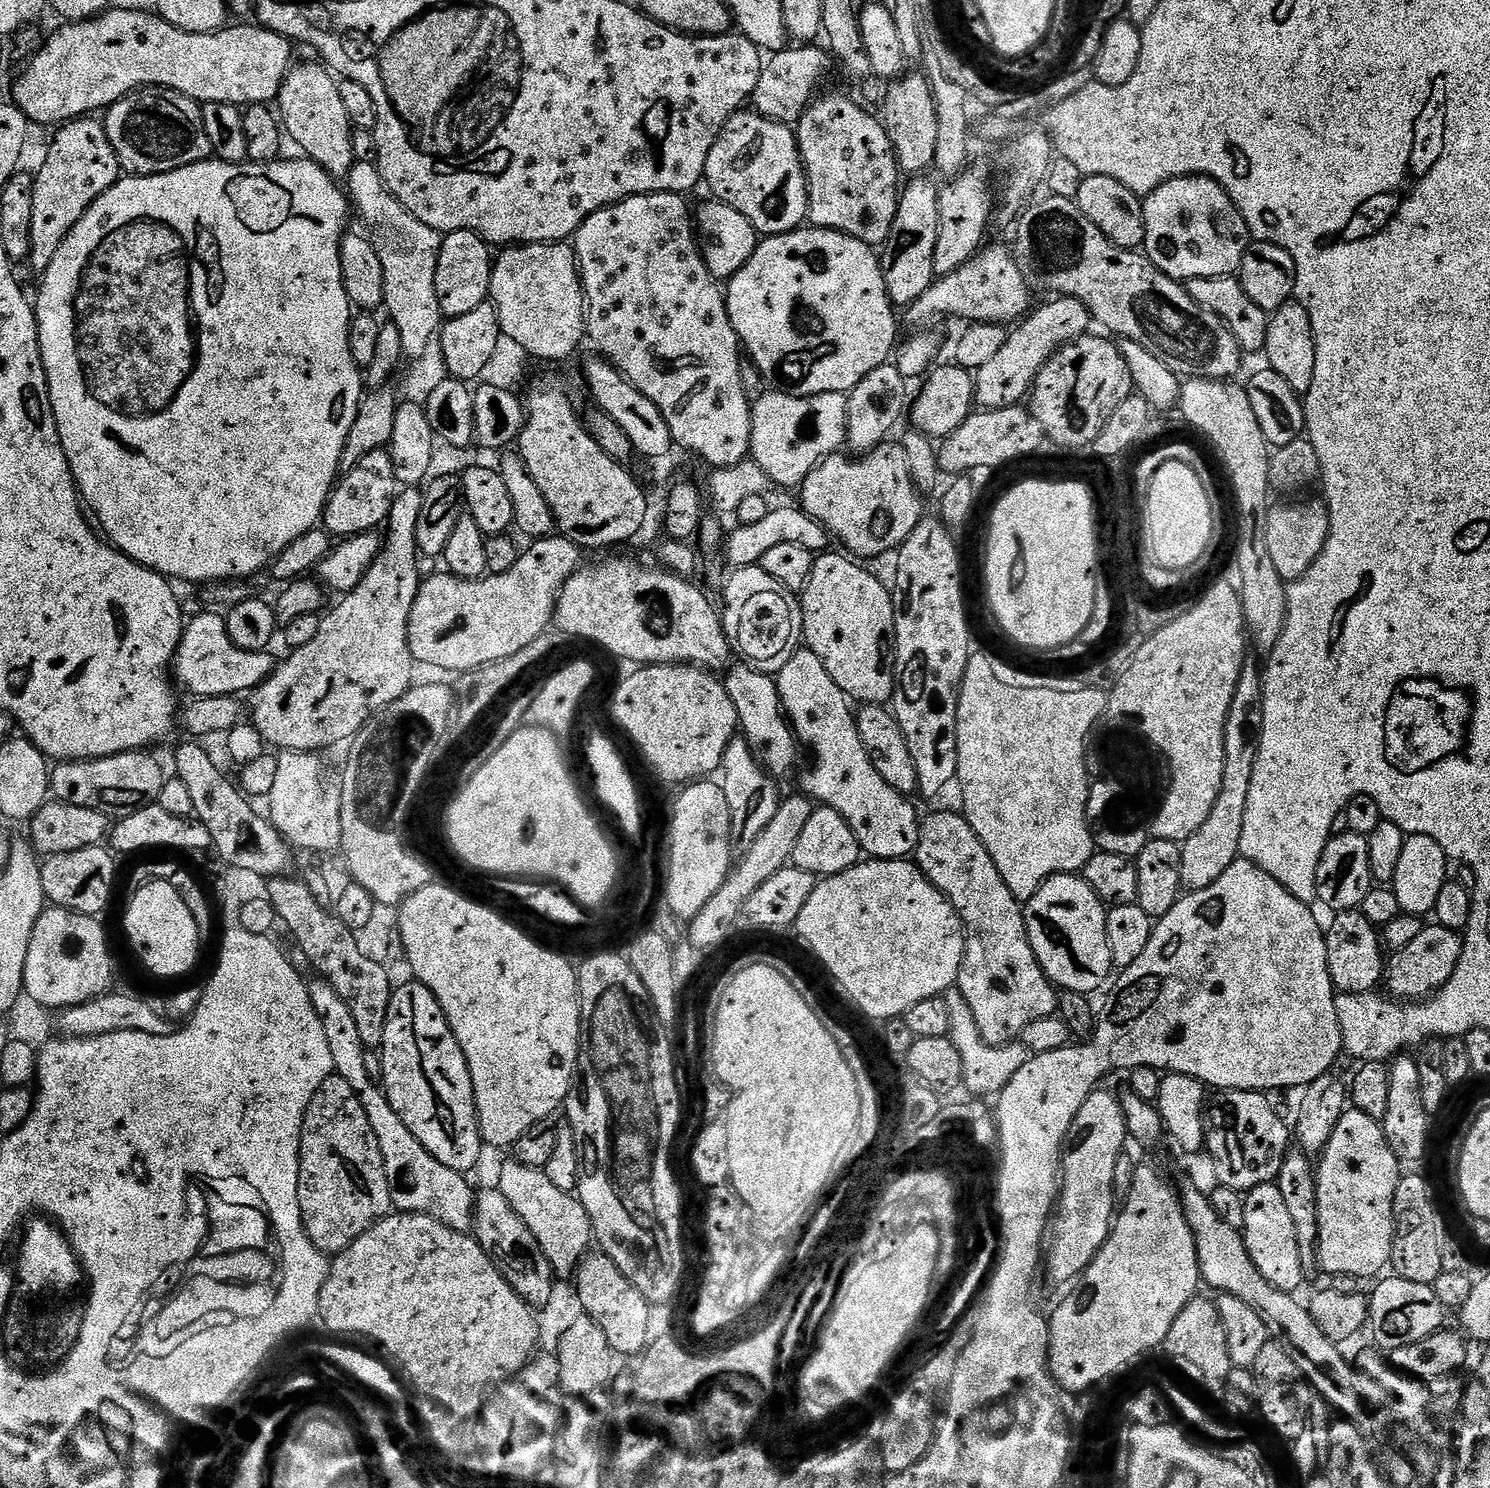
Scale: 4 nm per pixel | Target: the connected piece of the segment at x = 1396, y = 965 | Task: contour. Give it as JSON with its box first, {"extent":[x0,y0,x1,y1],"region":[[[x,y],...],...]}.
{"extent":[1383,922,1464,1002],"region":[[[1435,922],[1429,923],[1422,934],[1414,938],[1414,942],[1409,942],[1407,946],[1402,946],[1402,950],[1387,957],[1383,983],[1386,988],[1388,984],[1387,991],[1395,999],[1401,1002],[1419,1002],[1450,982],[1450,974],[1454,974],[1463,949],[1464,937],[1460,932],[1443,928]]]}

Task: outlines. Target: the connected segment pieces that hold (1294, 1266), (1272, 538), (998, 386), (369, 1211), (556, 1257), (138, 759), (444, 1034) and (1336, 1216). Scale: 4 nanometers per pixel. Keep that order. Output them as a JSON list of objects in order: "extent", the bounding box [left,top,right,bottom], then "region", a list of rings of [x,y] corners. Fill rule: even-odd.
[{"extent":[1244,1182,1306,1293],"region":[[[1273,1182],[1254,1186],[1244,1196],[1244,1241],[1246,1250],[1250,1250],[1250,1258],[1254,1266],[1274,1286],[1283,1292],[1299,1293],[1306,1273],[1302,1266],[1302,1254],[1298,1250],[1298,1234],[1294,1234],[1294,1218],[1290,1218],[1282,1193]]]},{"extent":[1266,498,1329,582],"region":[[[1304,498],[1300,505],[1283,502],[1277,508],[1276,505],[1269,507],[1266,518],[1266,550],[1270,550],[1270,558],[1285,582],[1300,580],[1302,574],[1314,566],[1314,558],[1318,558],[1318,554],[1322,554],[1322,546],[1326,546],[1329,530],[1328,505],[1323,499]]]},{"extent":[975,296,1093,409],"region":[[[1075,296],[1048,299],[1052,300],[1046,301],[1041,308],[1033,307],[1009,331],[1002,350],[991,362],[986,362],[981,368],[975,369],[975,403],[981,409],[1017,407],[1023,401],[1020,399],[1023,396],[1025,399],[1031,393],[1032,384],[1036,380],[1037,374],[1042,370],[1044,363],[1059,348],[1089,331],[1088,324],[1093,323],[1092,315],[1088,313],[1088,308],[1081,300],[1077,300]]]},{"extent":[298,1074,393,1254],"region":[[[335,1074],[320,1084],[302,1122],[298,1206],[302,1210],[302,1222],[310,1242],[314,1242],[317,1250],[325,1254],[346,1251],[367,1228],[393,1211],[382,1150],[378,1150],[378,1138],[374,1138],[374,1130],[370,1130],[366,1110],[362,1110],[362,1102],[358,1102],[358,1094],[354,1094],[346,1078]]]},{"extent":[498,1158,594,1278],"region":[[[508,1158],[508,1161],[501,1166],[498,1187],[506,1198],[506,1202],[510,1202],[510,1206],[514,1206],[514,1214],[518,1214],[518,1218],[522,1218],[522,1222],[526,1222],[526,1226],[530,1226],[530,1234],[534,1234],[534,1238],[538,1238],[538,1246],[542,1246],[546,1258],[550,1258],[552,1271],[560,1278],[571,1277],[582,1257],[594,1244],[592,1223],[579,1198],[566,1190],[558,1190],[558,1186],[554,1186],[554,1182],[550,1182],[550,1178],[546,1178],[543,1168],[522,1166],[522,1162],[518,1162],[515,1158]]]},{"extent":[50,750,166,814],"region":[[[137,750],[102,756],[97,760],[66,760],[57,763],[50,772],[51,795],[70,806],[97,808],[109,814],[127,814],[147,804],[154,804],[158,794],[162,794],[166,773],[152,754],[148,750]]]},{"extent":[378,978,480,1174],"region":[[[413,978],[405,984],[393,987],[390,998],[390,1010],[386,1014],[386,1034],[382,1038],[378,1053],[383,1072],[382,1087],[390,1106],[406,1122],[410,1134],[442,1162],[442,1166],[450,1166],[450,1170],[458,1170],[465,1174],[480,1160],[480,1123],[476,1121],[476,1099],[472,1089],[472,1079],[466,1058],[462,1054],[462,1046],[458,1046],[458,1038],[450,1030],[446,1022],[446,1014],[442,1014],[442,1006],[438,1006],[438,998],[425,984]]]},{"extent":[1315,1110,1402,1277],"region":[[[1346,1110],[1338,1118],[1338,1126],[1334,1126],[1334,1134],[1330,1134],[1330,1142],[1315,1165],[1318,1264],[1328,1271],[1329,1277],[1338,1274],[1379,1277],[1391,1265],[1396,1233],[1394,1190],[1398,1190],[1400,1168],[1402,1161],[1394,1154],[1390,1142],[1386,1142],[1381,1121],[1355,1110]]]}]

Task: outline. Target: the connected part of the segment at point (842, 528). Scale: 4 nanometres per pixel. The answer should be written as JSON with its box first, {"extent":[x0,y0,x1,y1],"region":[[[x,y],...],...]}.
{"extent":[798,442,926,557],"region":[[[885,442],[857,456],[844,455],[828,456],[814,470],[810,470],[810,474],[798,489],[799,507],[803,508],[810,518],[818,521],[829,537],[836,539],[837,536],[849,548],[847,551],[853,557],[880,556],[883,552],[895,553],[900,545],[906,542],[914,526],[918,526],[918,522],[926,515],[925,497],[920,495],[906,466],[906,450],[898,442]]]}

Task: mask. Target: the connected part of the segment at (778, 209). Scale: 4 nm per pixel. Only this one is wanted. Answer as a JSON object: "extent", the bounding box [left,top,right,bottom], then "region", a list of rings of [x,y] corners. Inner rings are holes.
{"extent":[704,110,808,237],"region":[[[741,110],[726,122],[724,133],[716,139],[714,146],[710,150],[710,158],[706,158],[706,170],[704,171],[704,180],[708,188],[713,192],[711,194],[717,201],[724,203],[726,206],[733,207],[742,214],[743,218],[748,219],[761,237],[777,236],[778,234],[786,234],[787,232],[794,232],[801,227],[808,218],[808,179],[804,173],[804,163],[800,160],[800,147],[796,145],[795,131],[789,125],[780,123],[776,120],[768,120],[761,116],[755,110]]]}

